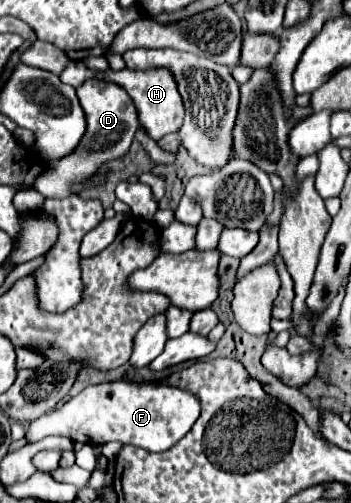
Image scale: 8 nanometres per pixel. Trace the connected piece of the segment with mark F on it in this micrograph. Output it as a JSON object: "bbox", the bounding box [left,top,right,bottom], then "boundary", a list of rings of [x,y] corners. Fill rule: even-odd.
{"bbox":[27,381,201,451],"boundary":[[[109,381],[109,383],[99,383],[83,389],[77,397],[69,399],[67,403],[59,405],[55,411],[35,419],[29,429],[27,429],[27,439],[29,441],[39,441],[47,435],[63,435],[69,437],[71,441],[77,443],[87,443],[87,445],[105,445],[109,441],[121,441],[127,445],[137,445],[147,451],[165,451],[171,449],[199,419],[201,415],[201,401],[193,397],[193,393],[187,393],[179,387],[169,387],[169,385],[157,385],[153,381]]]}

